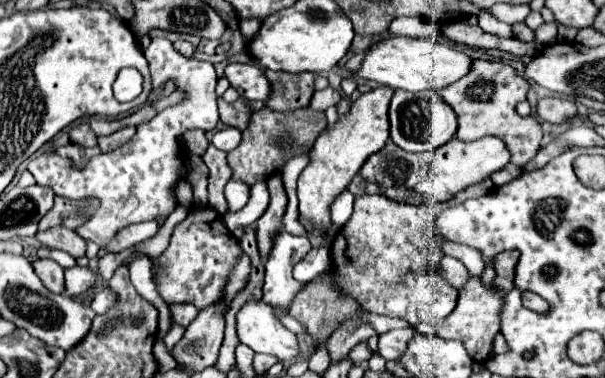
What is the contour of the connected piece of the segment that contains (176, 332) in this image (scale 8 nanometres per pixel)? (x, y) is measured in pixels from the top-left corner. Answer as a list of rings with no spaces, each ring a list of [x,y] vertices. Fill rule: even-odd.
[[[173,322],[173,324],[171,324],[169,334],[163,338],[163,342],[165,342],[165,346],[167,346],[169,354],[171,354],[171,350],[173,350],[173,346],[181,340],[181,336],[183,336],[183,328],[181,328],[181,326],[175,326],[175,322]]]

